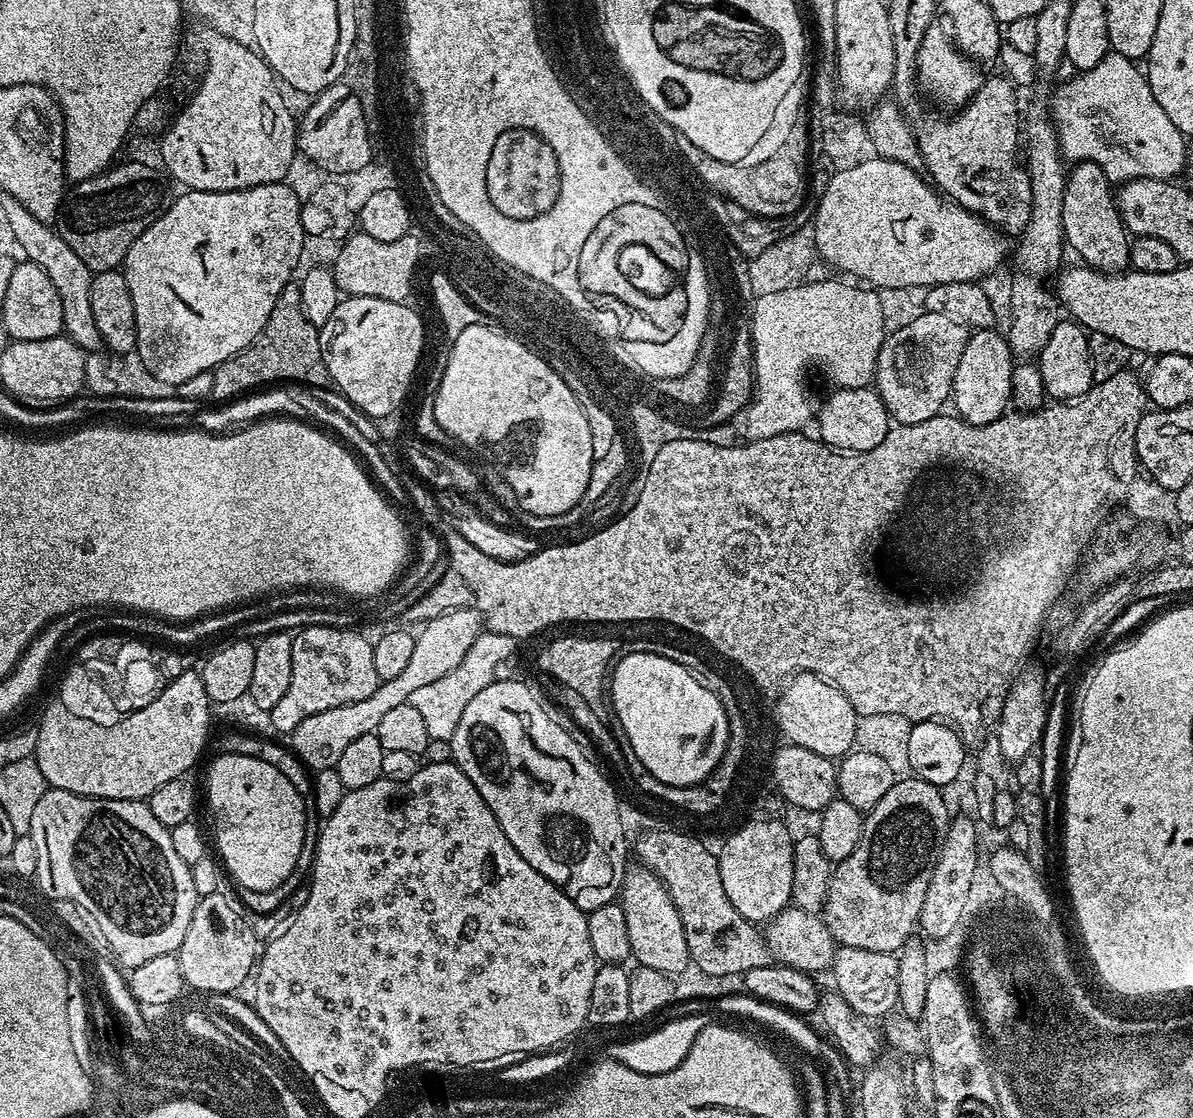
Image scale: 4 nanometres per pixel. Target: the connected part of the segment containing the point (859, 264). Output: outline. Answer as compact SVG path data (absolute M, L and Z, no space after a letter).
M877 158L849 169L833 171L831 178L828 179L827 186L823 188L819 195L814 223L810 228L819 259L824 259L826 263L833 264L838 271L845 272L845 274L840 273L845 277L855 278L857 281L863 282L876 290L882 288L905 288L906 286L929 289L934 287L935 284L980 282L984 277L990 276L1001 267L1002 264L1000 263L1003 262L1004 255L1008 252L1007 242L1009 243L1009 241L1006 239L1005 233L998 228L992 227L991 224L987 224L982 217L974 215L973 212L966 210L962 205L945 198L919 171L910 169L909 166L903 165L902 162L896 160Z

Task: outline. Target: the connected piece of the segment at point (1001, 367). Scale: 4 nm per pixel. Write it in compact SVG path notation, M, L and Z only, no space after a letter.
M982 328L973 331L966 342L966 350L962 350L962 359L958 362L958 370L954 370L954 382L952 383L951 403L956 403L955 415L967 424L982 426L997 420L999 416L1009 411L1012 399L1011 374L1014 365L1014 353L1009 346L1007 339L1000 336L992 328Z

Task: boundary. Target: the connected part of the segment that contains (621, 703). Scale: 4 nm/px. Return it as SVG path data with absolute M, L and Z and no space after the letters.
M630 653L621 655L617 659L610 677L610 693L612 695L611 708L614 718L620 724L620 732L623 739L630 742L630 746L634 746L635 754L638 759L649 770L650 774L658 778L659 782L668 783L670 786L689 787L692 784L704 784L711 777L712 771L720 764L720 759L724 757L728 749L728 719L726 718L726 710L722 706L722 702L715 694L709 690L692 672L679 665L678 662L672 661L670 658L659 656L652 653Z

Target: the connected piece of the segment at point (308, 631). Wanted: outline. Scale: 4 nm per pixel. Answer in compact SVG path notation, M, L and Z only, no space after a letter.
M310 626L292 636L294 666L290 670L290 686L270 714L278 731L290 734L310 714L362 702L362 698L374 694L380 679L378 670L374 670L373 641L355 630L352 626Z

